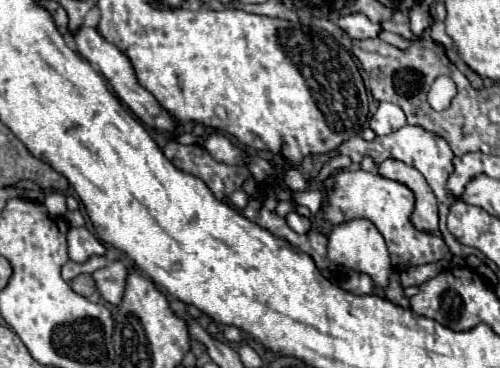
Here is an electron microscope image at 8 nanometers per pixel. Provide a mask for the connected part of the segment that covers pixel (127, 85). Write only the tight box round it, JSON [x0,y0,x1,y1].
[74,27,174,131]

